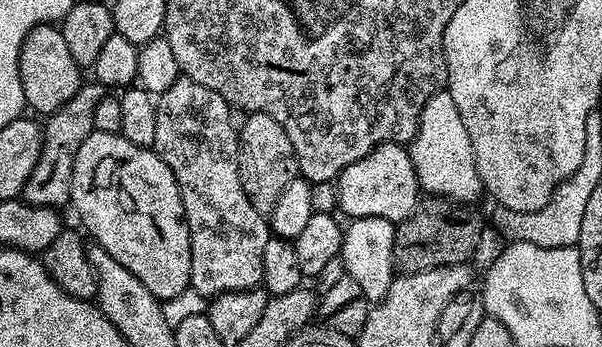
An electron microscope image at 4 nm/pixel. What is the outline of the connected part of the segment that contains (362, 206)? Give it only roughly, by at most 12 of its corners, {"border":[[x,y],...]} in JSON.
{"border":[[385,142],[336,179],[338,210],[395,224],[418,206],[409,149]]}

